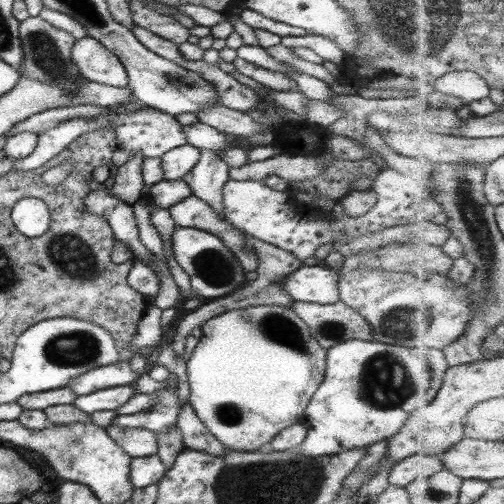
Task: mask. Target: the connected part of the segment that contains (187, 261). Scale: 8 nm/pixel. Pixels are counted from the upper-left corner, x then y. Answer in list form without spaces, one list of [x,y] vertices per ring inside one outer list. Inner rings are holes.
[[[176,227],[171,234],[170,248],[177,264],[189,276],[190,291],[193,291],[194,296],[214,300],[227,297],[243,286],[243,281],[245,281],[243,267],[231,255],[231,251],[221,243],[219,237],[191,227]]]

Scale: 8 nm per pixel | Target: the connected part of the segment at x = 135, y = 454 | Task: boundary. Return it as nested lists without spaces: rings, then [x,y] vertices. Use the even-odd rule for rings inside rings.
[[[107,426],[104,430],[113,443],[131,458],[147,457],[157,453],[157,437],[148,428]]]

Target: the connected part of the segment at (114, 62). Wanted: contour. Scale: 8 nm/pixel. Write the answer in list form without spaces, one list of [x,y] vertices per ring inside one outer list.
[[[87,37],[77,40],[70,55],[85,80],[112,87],[126,86],[127,75],[121,61],[97,40]]]

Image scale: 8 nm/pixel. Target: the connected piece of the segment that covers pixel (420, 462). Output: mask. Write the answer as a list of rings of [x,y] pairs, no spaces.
[[[407,456],[394,464],[387,480],[389,485],[404,488],[412,480],[419,480],[419,477],[427,479],[443,469],[445,466],[439,456]]]

